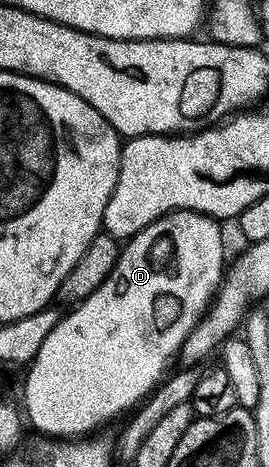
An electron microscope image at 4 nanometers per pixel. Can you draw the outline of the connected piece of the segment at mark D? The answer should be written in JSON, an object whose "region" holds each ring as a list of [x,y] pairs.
{"region":[[[175,210],[142,228],[134,237],[127,239],[123,243],[118,264],[114,264],[114,272],[106,276],[106,280],[101,284],[94,293],[82,303],[73,305],[69,314],[65,313],[61,317],[60,323],[53,328],[50,336],[42,340],[42,348],[38,348],[36,357],[32,359],[27,367],[28,379],[24,382],[24,406],[23,413],[27,421],[32,421],[32,426],[36,430],[41,430],[44,436],[52,440],[75,440],[81,436],[91,435],[99,426],[104,426],[107,422],[115,420],[119,414],[127,415],[135,411],[138,406],[160,383],[164,382],[166,375],[169,373],[168,361],[175,359],[179,355],[182,344],[186,336],[200,323],[200,318],[204,315],[205,310],[212,304],[212,299],[217,290],[220,289],[221,281],[226,273],[226,261],[224,262],[224,234],[220,231],[221,223],[217,219],[199,214],[193,210]]]}

